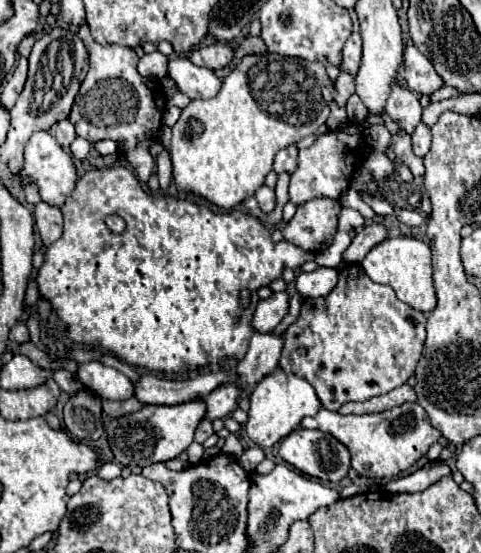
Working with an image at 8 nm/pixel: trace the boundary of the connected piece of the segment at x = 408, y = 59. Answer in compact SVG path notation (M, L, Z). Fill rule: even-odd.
M413 44L405 48L405 80L409 90L417 94L433 94L443 86L443 80L433 70L433 64Z

